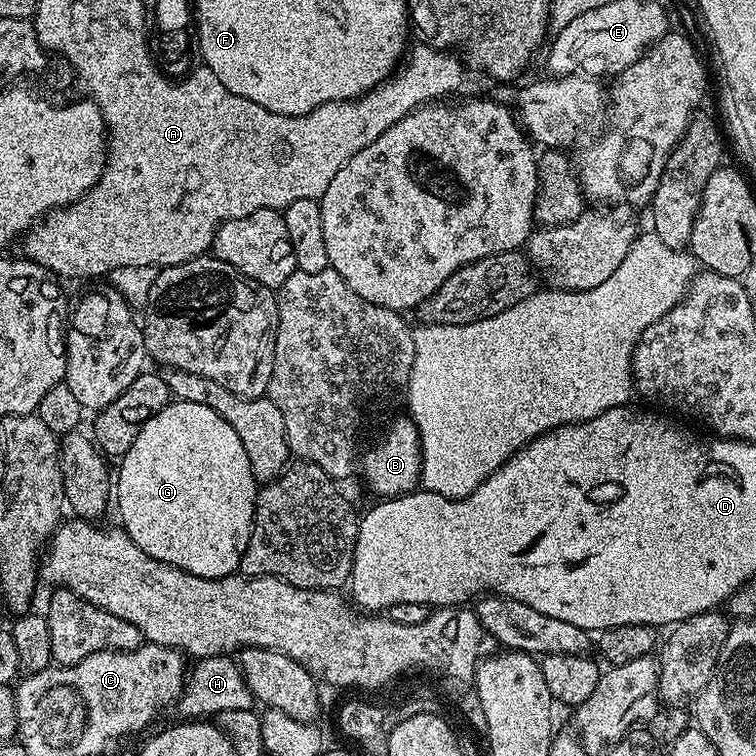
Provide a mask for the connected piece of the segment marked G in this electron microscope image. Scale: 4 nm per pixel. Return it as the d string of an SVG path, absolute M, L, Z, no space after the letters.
M173 399L158 414L154 414L138 430L138 438L134 438L134 446L130 446L128 453L119 461L120 473L114 476L114 508L120 511L119 523L126 535L140 547L150 558L158 562L166 562L175 568L186 570L198 578L220 580L223 576L233 575L240 567L240 559L250 542L252 533L252 519L256 513L256 493L258 485L252 477L250 458L246 458L246 450L242 450L242 438L234 434L234 426L226 422L226 418L219 416L210 406L198 406L198 402L186 402Z

